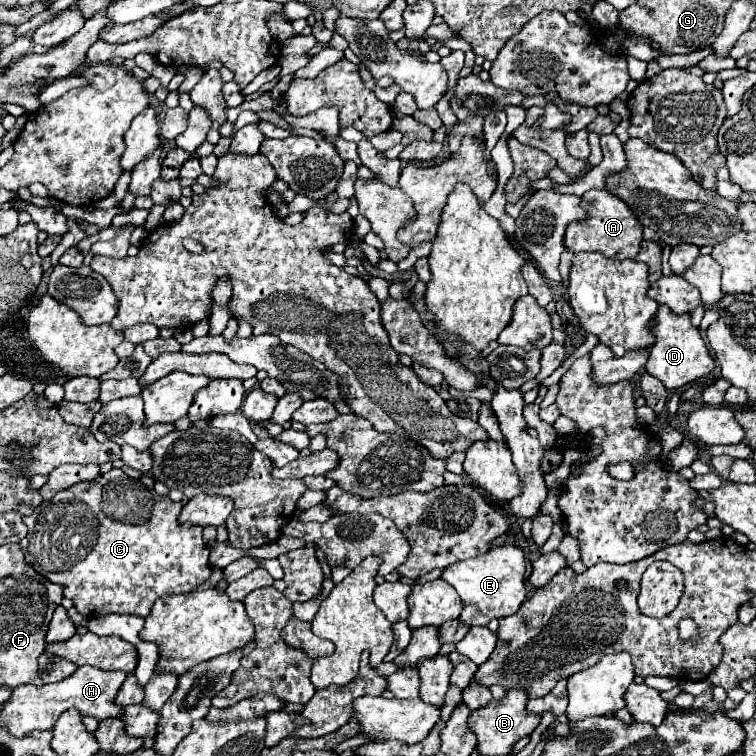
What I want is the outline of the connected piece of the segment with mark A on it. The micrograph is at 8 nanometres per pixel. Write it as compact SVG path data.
M592 189L592 191L584 193L582 207L588 209L588 219L582 223L572 223L568 227L568 231L566 231L566 249L568 251L572 251L572 253L598 251L598 253L604 253L610 257L620 257L620 259L638 255L640 243L642 243L642 223L634 217L630 207L626 207L626 203L622 203L622 199L618 199L616 195L612 195L606 189L602 189L602 191Z

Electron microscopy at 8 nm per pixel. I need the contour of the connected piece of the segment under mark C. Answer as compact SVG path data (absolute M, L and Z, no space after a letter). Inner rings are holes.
M110 469L108 473L102 473L98 479L90 481L90 483L78 483L62 493L56 493L52 499L44 501L42 507L36 507L32 515L28 515L24 519L26 527L28 527L28 537L20 541L22 553L26 555L26 563L32 565L42 577L46 577L52 583L60 583L66 587L66 597L74 601L74 607L90 617L98 617L98 615L108 615L108 613L132 613L132 615L140 615L146 617L152 609L152 605L164 597L164 595L174 595L174 593L188 593L194 587L202 585L204 581L210 579L212 575L212 567L208 563L208 553L210 549L206 547L206 543L202 541L202 527L194 525L194 523L178 523L178 515L180 515L182 503L172 501L170 497L162 497L152 489L146 489L140 481L130 479L128 475L124 475L122 469Z

